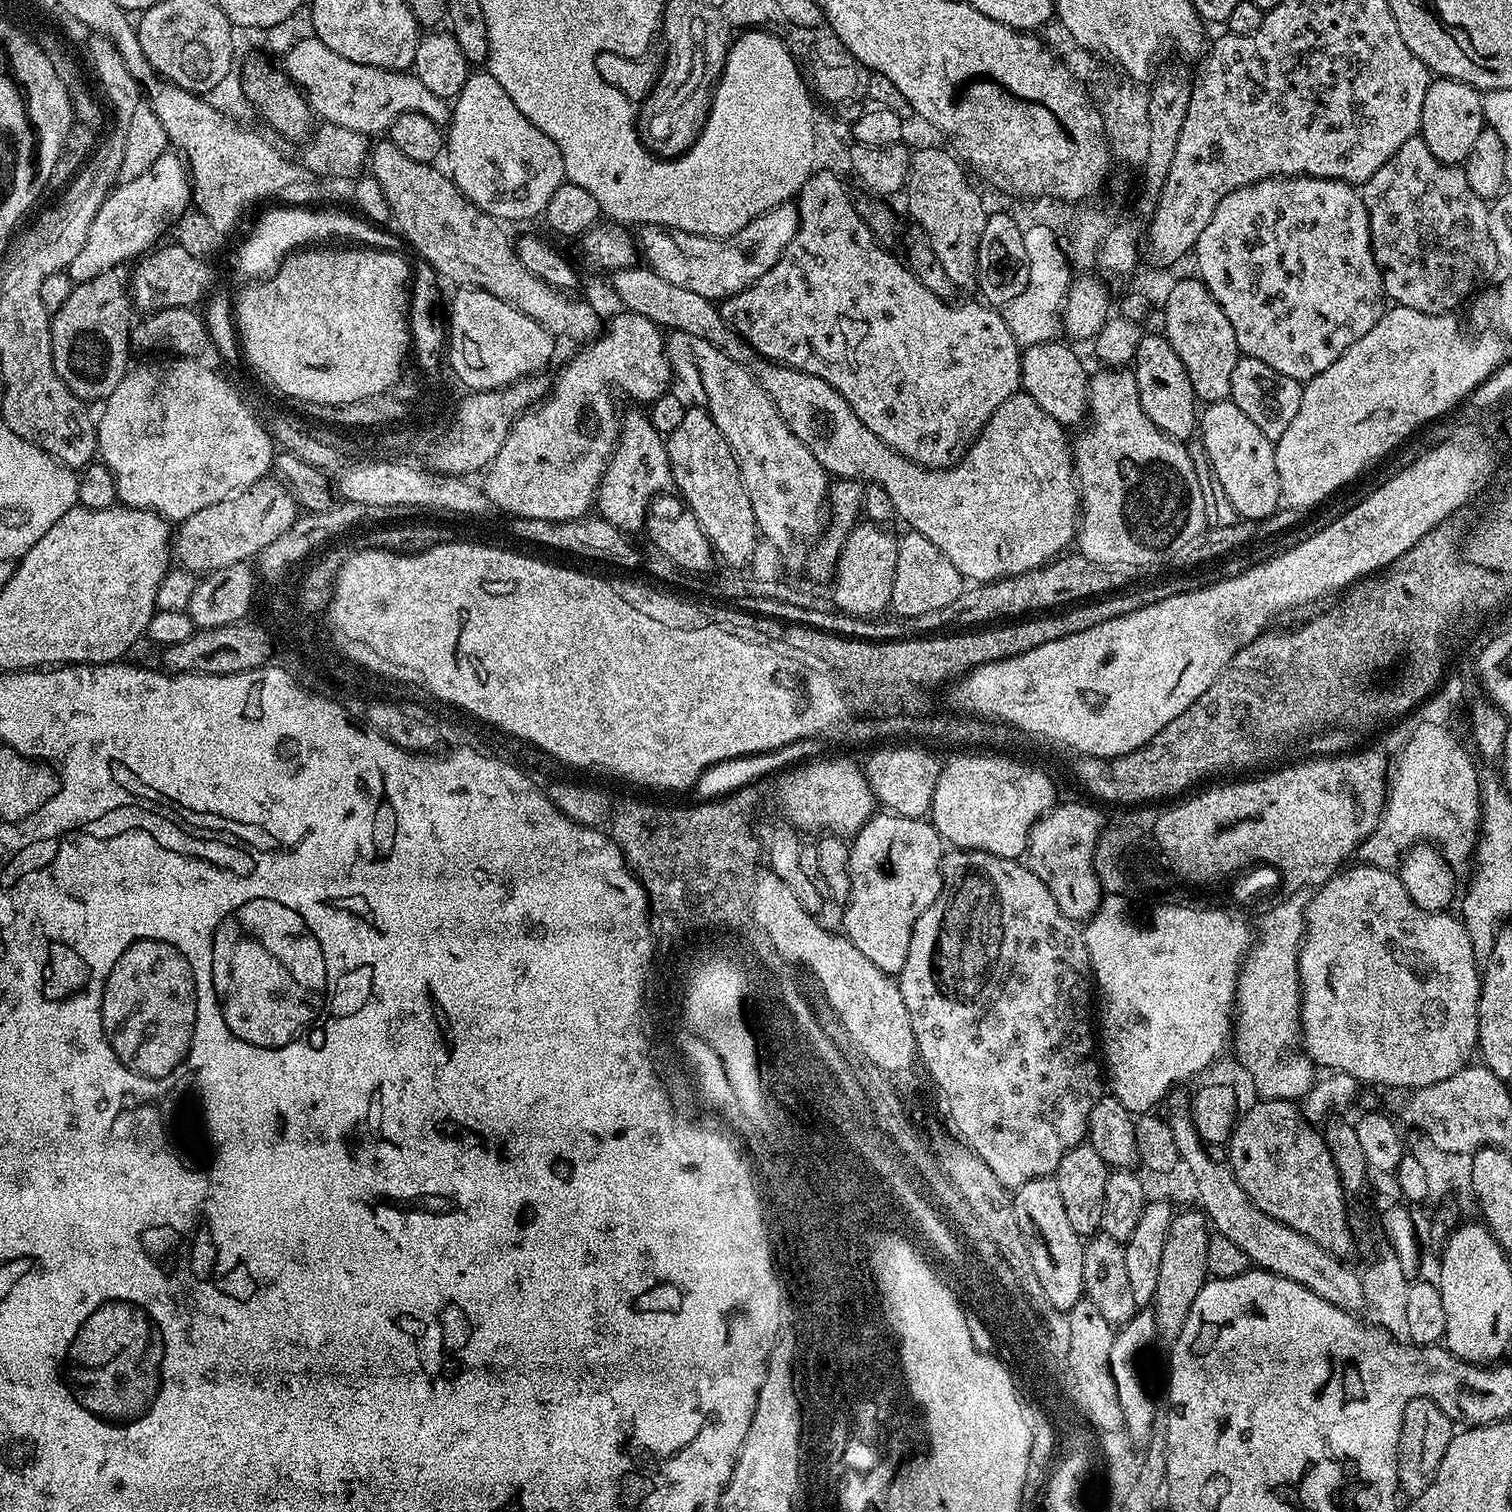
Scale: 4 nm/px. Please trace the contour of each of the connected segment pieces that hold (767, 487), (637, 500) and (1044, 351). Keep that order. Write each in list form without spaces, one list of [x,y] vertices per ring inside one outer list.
[[[672,330],[664,341],[664,352],[673,377],[685,388],[683,391],[703,405],[714,426],[722,430],[722,438],[726,438],[736,459],[746,498],[750,498],[759,535],[763,539],[765,536],[784,556],[803,553],[826,527],[830,477],[818,458],[794,438],[790,426],[782,422],[782,414],[778,414],[752,373],[722,349],[694,338],[694,334]]]
[[[636,411],[640,412],[628,412],[625,416],[623,413],[616,448],[602,474],[594,501],[598,516],[627,534],[639,533],[643,529],[648,505],[653,498],[673,487],[665,437],[654,430],[647,411]]]
[[[1059,339],[1047,340],[1041,344],[1027,345],[1020,354],[1020,383],[1050,418],[1058,423],[1071,426],[1085,419],[1088,410],[1088,381],[1090,372],[1084,369],[1080,356],[1068,344]]]

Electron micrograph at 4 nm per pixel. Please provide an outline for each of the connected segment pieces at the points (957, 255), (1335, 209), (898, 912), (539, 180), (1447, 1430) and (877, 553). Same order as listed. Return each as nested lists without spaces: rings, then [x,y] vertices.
[[[917,147],[912,154],[906,185],[908,212],[920,223],[919,231],[927,238],[934,254],[938,254],[938,262],[946,269],[946,278],[950,278],[958,290],[977,287],[978,242],[982,242],[982,230],[986,230],[990,215],[967,175],[965,165],[951,151]]]
[[[1271,176],[1269,180],[1259,180],[1256,184],[1242,186],[1226,194],[1226,198],[1218,202],[1206,230],[1202,230],[1202,238],[1198,238],[1194,249],[1195,256],[1196,268],[1200,271],[1197,272],[1199,279],[1203,280],[1212,297],[1218,302],[1218,306],[1222,306],[1230,326],[1234,326],[1234,338],[1241,353],[1250,358],[1258,358],[1258,362],[1274,366],[1278,374],[1286,374],[1301,382],[1310,381],[1318,374],[1322,374],[1326,366],[1334,366],[1334,362],[1338,362],[1338,358],[1355,340],[1362,338],[1362,334],[1370,334],[1370,330],[1380,321],[1386,308],[1383,279],[1372,253],[1371,226],[1367,208],[1363,204],[1361,193],[1345,180],[1317,176]]]
[[[873,815],[850,840],[850,894],[842,908],[842,932],[878,970],[899,974],[906,966],[906,954],[910,954],[913,926],[940,893],[940,864],[946,844],[927,819],[880,815]]]
[[[486,70],[473,71],[451,105],[450,123],[446,128],[446,160],[447,156],[447,171],[462,195],[501,222],[532,220],[535,216],[537,219],[546,210],[550,198],[554,198],[554,190],[566,180],[562,150],[558,150],[547,134],[514,106],[510,94],[506,94]]]
[[[1419,1396],[1407,1401],[1402,1414],[1402,1434],[1398,1442],[1398,1478],[1400,1487],[1409,1497],[1421,1496],[1434,1482],[1438,1474],[1438,1466],[1442,1466],[1442,1454],[1446,1454],[1446,1446],[1450,1446],[1454,1435],[1452,1420],[1443,1412],[1437,1401]]]
[[[860,522],[849,532],[836,563],[830,600],[845,616],[876,618],[892,602],[894,566],[898,566],[898,536],[879,523]]]

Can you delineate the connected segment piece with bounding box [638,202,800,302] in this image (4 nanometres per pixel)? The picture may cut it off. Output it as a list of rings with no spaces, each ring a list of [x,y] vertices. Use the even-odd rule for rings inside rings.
[[[795,203],[779,204],[766,214],[746,222],[742,230],[729,236],[699,236],[689,232],[673,232],[659,228],[656,224],[646,224],[639,229],[638,248],[646,259],[647,267],[653,268],[666,282],[683,286],[702,294],[702,298],[713,302],[723,302],[736,292],[749,288],[790,246],[790,238],[798,230],[800,210]]]

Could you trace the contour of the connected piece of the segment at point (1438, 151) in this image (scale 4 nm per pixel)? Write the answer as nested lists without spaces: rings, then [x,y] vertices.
[[[1436,78],[1426,90],[1426,102],[1422,102],[1422,122],[1418,136],[1424,140],[1438,162],[1447,165],[1463,165],[1465,158],[1474,150],[1478,134],[1484,123],[1484,98],[1477,89],[1457,80]]]

